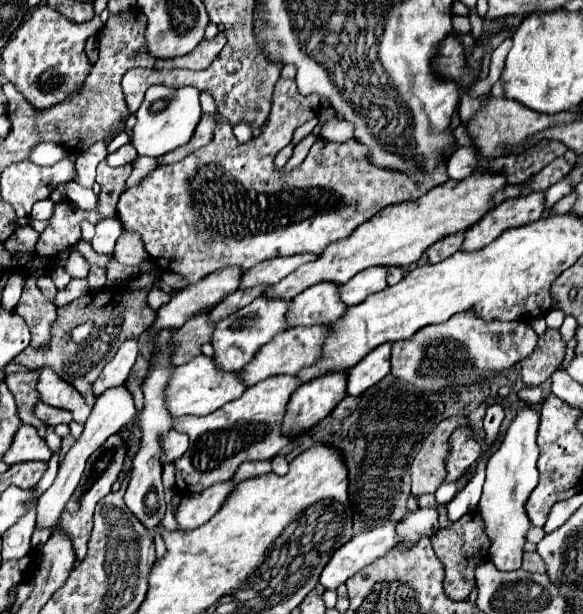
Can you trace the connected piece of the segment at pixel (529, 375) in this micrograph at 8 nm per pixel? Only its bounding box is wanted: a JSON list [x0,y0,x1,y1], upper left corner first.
[521,329,565,385]

